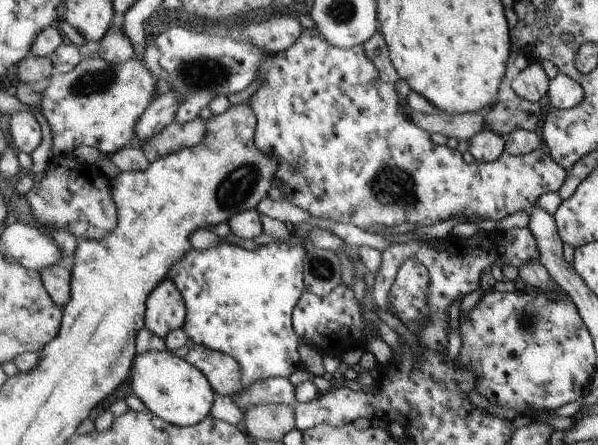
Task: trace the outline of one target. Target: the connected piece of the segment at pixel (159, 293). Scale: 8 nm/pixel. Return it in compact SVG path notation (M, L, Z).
M165 279L148 297L144 326L163 339L187 321L185 297L171 279Z

